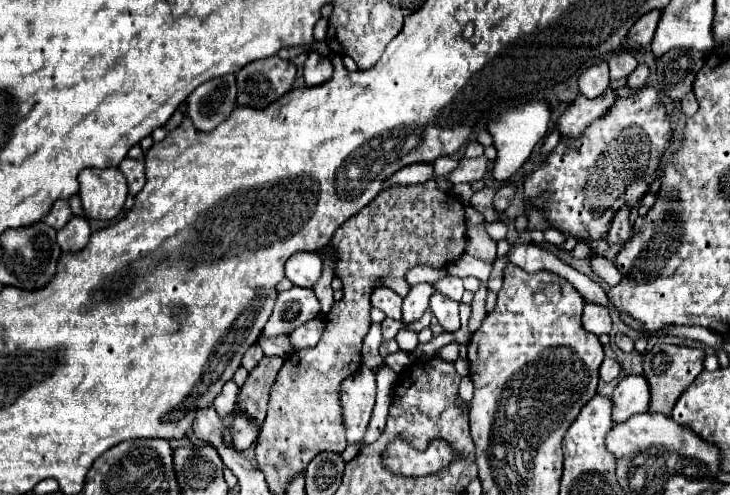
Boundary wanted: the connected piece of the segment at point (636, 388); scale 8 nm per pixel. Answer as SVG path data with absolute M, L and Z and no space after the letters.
M627 376L613 392L613 422L629 420L633 414L647 412L651 404L651 388L645 376Z

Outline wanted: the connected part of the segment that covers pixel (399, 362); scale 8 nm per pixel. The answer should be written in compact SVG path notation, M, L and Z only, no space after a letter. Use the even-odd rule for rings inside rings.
M399 350L399 352L395 352L395 354L389 354L389 356L385 358L385 364L387 364L391 370L395 370L395 372L403 372L403 370L411 364L411 360L409 360L409 356L407 356L403 350Z

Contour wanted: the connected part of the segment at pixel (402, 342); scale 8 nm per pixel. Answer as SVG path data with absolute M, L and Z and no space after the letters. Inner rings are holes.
M403 330L401 334L397 334L397 336L395 336L395 340L399 342L399 348L403 348L405 352L411 352L411 350L419 344L417 334L415 334L415 332L407 332L407 330Z

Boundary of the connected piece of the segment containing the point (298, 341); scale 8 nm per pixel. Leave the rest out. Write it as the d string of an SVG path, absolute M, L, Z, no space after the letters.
M317 316L315 320L311 320L311 322L295 328L295 332L289 334L291 348L293 348L293 350L313 348L313 346L321 340L323 328L325 328L325 318L323 318L323 316Z

